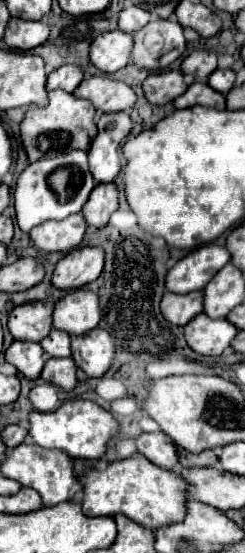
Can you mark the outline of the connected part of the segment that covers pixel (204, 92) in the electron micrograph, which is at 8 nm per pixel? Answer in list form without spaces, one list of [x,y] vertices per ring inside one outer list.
[[[192,83],[184,95],[174,99],[174,107],[186,109],[186,107],[194,107],[194,105],[204,105],[204,107],[222,111],[222,109],[226,109],[226,97],[218,91],[214,91],[212,87],[208,87],[206,83]]]

